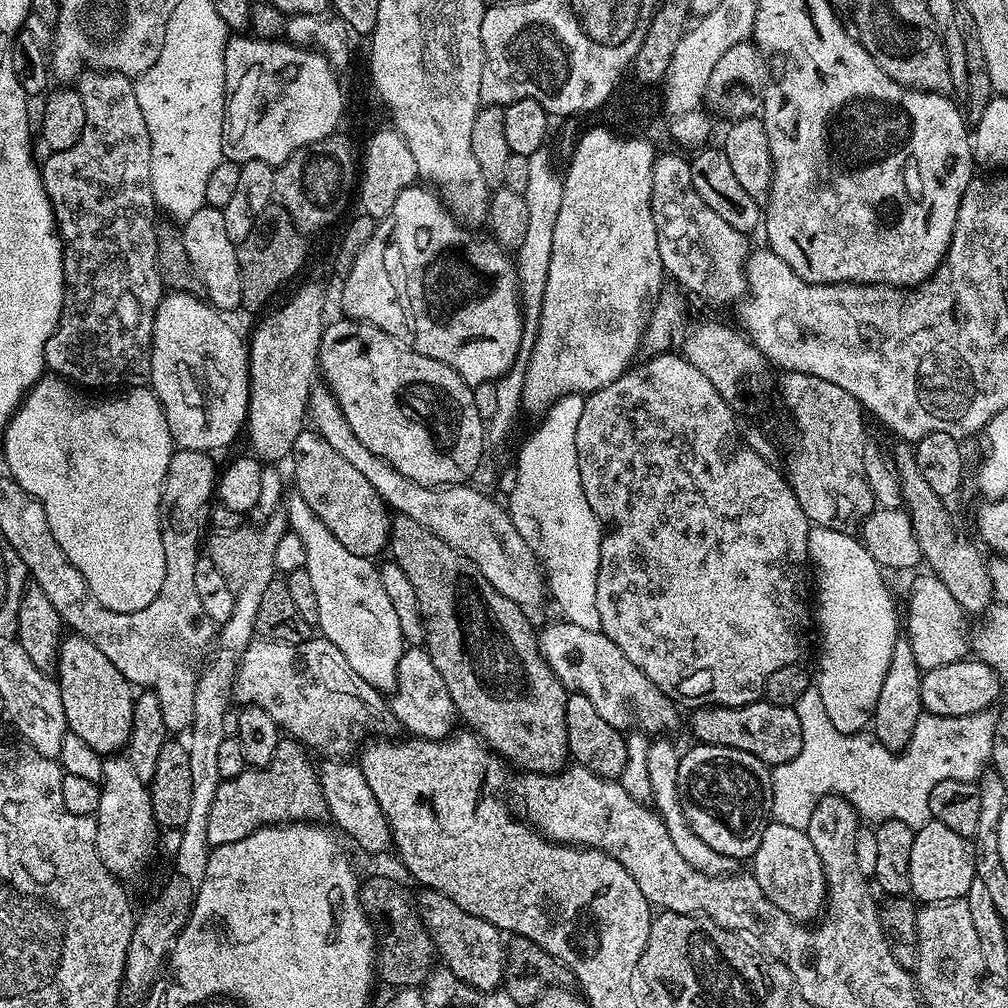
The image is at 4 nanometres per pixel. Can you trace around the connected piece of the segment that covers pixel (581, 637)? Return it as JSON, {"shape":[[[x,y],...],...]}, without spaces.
{"shape":[[[567,622],[561,624],[548,624],[538,632],[540,642],[540,653],[544,655],[545,662],[554,670],[557,678],[563,682],[565,689],[569,693],[581,692],[590,702],[594,702],[594,708],[606,722],[617,726],[623,725],[623,720],[628,720],[633,716],[636,719],[635,727],[648,734],[672,734],[680,724],[680,712],[674,701],[666,693],[658,688],[650,678],[604,632],[594,630],[582,630],[582,626],[574,626]]]}

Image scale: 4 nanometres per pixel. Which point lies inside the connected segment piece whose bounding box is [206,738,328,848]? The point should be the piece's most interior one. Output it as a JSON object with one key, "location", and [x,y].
{"location":[287,791]}

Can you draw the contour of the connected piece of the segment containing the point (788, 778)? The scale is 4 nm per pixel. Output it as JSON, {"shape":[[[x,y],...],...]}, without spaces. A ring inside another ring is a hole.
{"shape":[[[813,686],[798,698],[795,706],[798,722],[802,725],[802,750],[798,750],[790,762],[775,765],[772,773],[772,799],[770,816],[773,821],[787,826],[807,829],[812,823],[814,806],[823,796],[838,795],[852,803],[857,817],[864,822],[882,820],[901,820],[913,830],[926,826],[932,819],[930,814],[930,790],[938,786],[938,782],[947,780],[979,781],[983,764],[989,761],[992,754],[992,743],[996,733],[997,713],[989,710],[975,712],[969,716],[929,716],[921,714],[918,726],[914,726],[914,734],[910,742],[901,752],[892,752],[871,731],[843,732],[834,730],[834,722],[830,722],[826,714],[826,706],[822,706],[822,694]]]}

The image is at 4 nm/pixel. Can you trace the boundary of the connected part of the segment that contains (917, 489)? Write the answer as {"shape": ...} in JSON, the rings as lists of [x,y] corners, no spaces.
{"shape":[[[896,442],[892,448],[892,460],[899,480],[903,507],[912,519],[912,529],[918,538],[920,555],[926,564],[928,560],[929,566],[932,567],[929,568],[931,575],[938,577],[946,586],[946,590],[954,594],[965,613],[987,613],[994,603],[989,561],[979,552],[981,549],[975,543],[972,545],[970,541],[962,540],[952,529],[952,520],[944,509],[945,501],[938,494],[934,494],[934,490],[930,490],[926,478],[922,478],[922,470],[918,470],[913,445],[908,442]]]}

